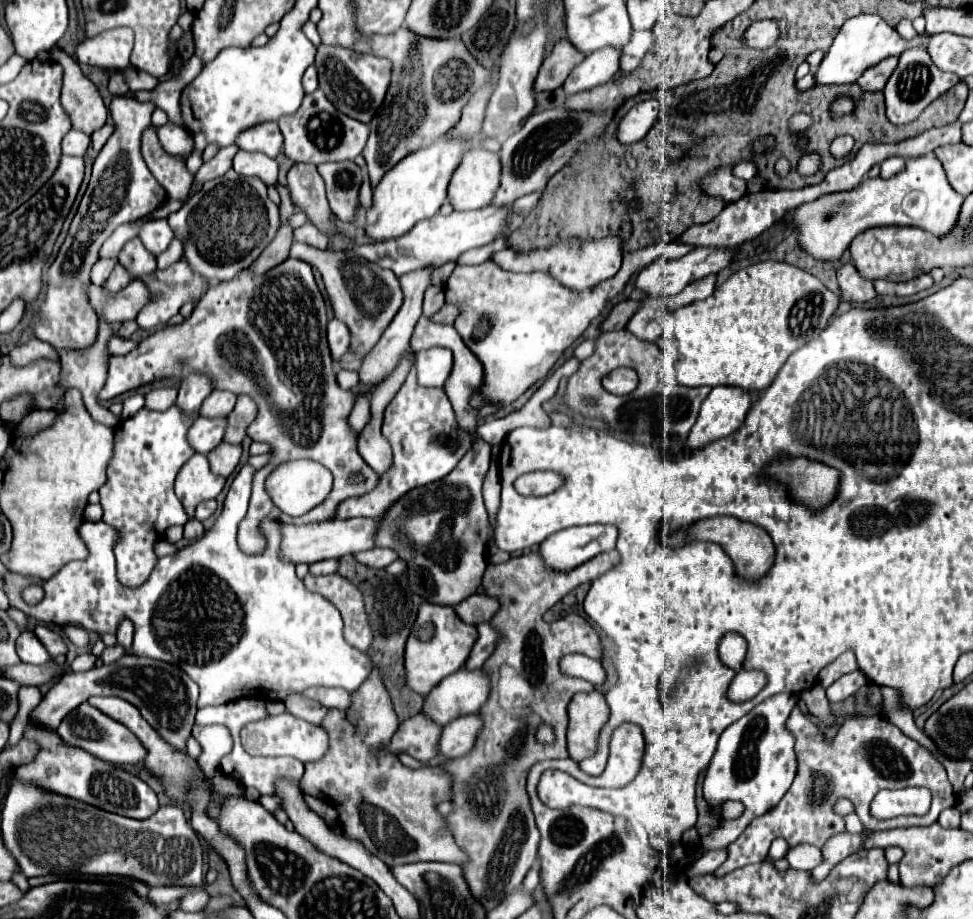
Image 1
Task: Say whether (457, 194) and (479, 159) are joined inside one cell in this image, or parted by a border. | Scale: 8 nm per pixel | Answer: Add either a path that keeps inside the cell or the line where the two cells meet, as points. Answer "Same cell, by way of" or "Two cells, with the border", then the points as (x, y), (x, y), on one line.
Same cell, by way of (473, 183)

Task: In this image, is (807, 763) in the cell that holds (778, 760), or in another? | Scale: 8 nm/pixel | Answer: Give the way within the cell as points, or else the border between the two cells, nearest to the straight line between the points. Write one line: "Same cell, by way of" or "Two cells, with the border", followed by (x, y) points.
Two cells, with the border (743, 832), (754, 818), (774, 808), (784, 797), (784, 794), (788, 792), (797, 774), (797, 761)

